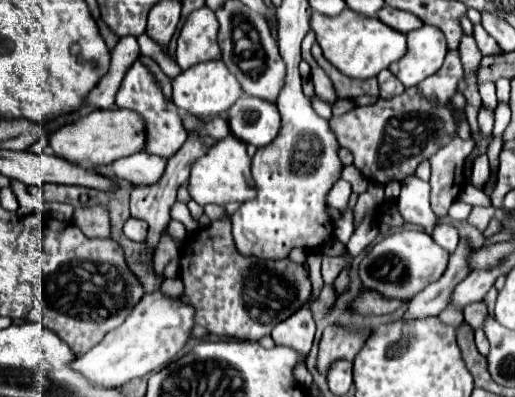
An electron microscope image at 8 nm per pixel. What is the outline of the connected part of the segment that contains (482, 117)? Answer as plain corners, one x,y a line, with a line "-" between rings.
482,107
480,113
478,113
478,127
480,127
480,135
482,137
488,137
492,133
492,127
494,127
494,113
492,111
486,111

